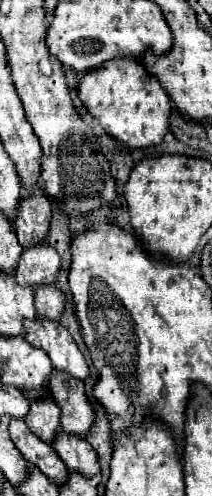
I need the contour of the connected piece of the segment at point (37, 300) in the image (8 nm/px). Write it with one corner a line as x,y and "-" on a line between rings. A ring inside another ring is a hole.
44,286
34,292
34,306
40,316
48,320
60,320
64,312
64,294
56,286

